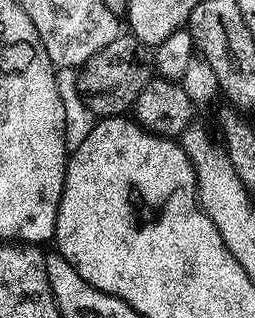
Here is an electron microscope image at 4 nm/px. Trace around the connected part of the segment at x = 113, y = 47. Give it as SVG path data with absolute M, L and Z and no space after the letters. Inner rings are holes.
M119 34L104 50L92 54L88 62L77 69L78 93L95 118L121 116L133 109L136 98L155 75L152 52L135 36Z

